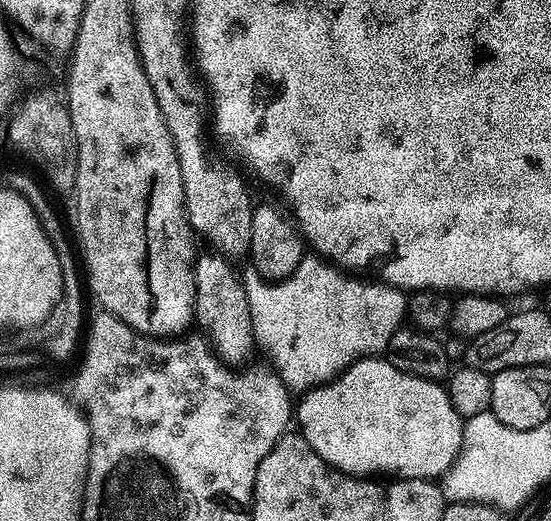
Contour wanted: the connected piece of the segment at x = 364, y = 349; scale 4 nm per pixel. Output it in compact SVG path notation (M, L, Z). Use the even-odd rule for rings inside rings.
M316 253L305 254L298 269L294 269L294 273L290 273L290 277L285 279L264 279L251 265L245 266L242 278L250 301L255 342L268 354L267 362L271 370L296 393L303 393L311 387L328 383L360 359L383 356L390 345L390 337L394 337L394 333L405 322L408 314L409 296L400 288L357 277Z

